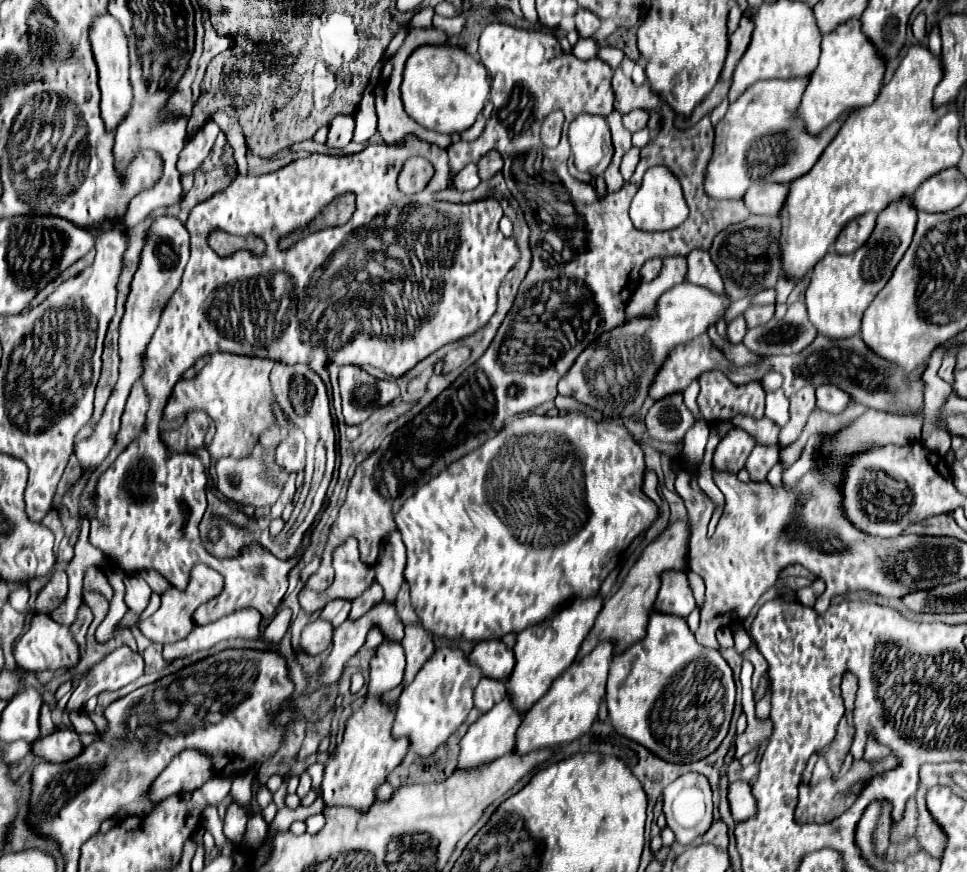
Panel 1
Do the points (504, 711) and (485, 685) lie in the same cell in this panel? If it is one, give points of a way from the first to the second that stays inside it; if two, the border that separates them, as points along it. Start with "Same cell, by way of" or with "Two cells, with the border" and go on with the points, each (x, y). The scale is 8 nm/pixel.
Two cells, with the border (483, 714), (498, 705), (508, 691)

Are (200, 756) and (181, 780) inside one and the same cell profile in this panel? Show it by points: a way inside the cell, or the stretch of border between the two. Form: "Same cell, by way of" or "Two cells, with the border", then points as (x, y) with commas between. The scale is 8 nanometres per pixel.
Same cell, by way of (184, 763)

